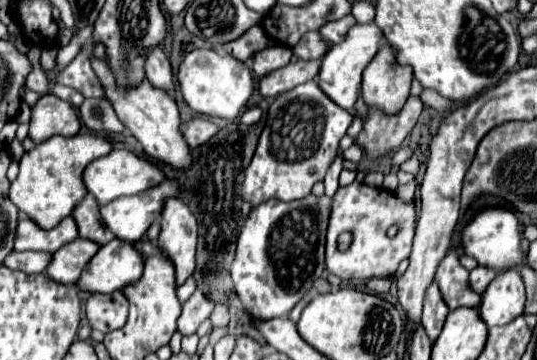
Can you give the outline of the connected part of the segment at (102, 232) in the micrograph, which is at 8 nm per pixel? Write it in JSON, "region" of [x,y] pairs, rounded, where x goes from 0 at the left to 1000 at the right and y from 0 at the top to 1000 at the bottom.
{"region":[[[160,539],[156,556],[138,578],[134,600],[138,600],[142,622],[145,622],[145,650],[149,650],[149,661],[175,667],[175,672],[182,672],[186,683],[194,683],[197,672],[205,672],[205,667],[216,661],[216,656],[197,633],[197,622],[190,622],[186,572],[182,572],[182,561],[175,556],[175,544]]]}

